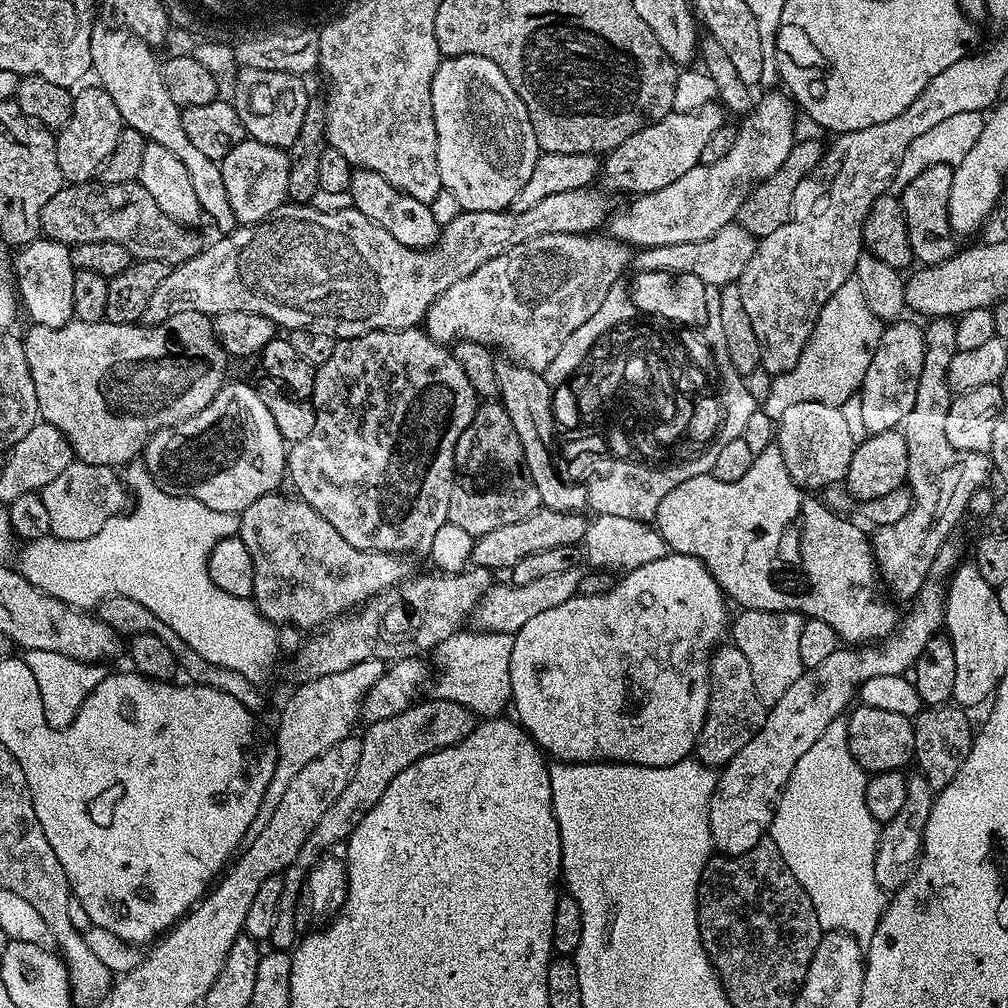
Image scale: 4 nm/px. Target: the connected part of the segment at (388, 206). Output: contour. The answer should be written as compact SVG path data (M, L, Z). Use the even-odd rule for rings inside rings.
M357 168L350 178L348 193L352 199L352 207L357 208L366 218L370 218L382 230L386 230L393 238L398 238L402 246L411 248L437 247L442 231L441 224L436 221L432 213L432 205L418 202L418 198L410 198L402 190L390 186L382 174L374 174L374 170Z

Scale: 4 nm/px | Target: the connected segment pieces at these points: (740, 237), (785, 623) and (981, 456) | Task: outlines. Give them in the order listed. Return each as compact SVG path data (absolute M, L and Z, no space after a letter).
M733 222L702 242L675 243L674 246L641 249L633 255L632 264L639 271L664 270L678 276L694 274L702 279L707 287L721 288L725 284L739 281L742 270L753 256L756 246L756 238L744 227Z
M762 610L737 611L730 624L730 640L750 662L750 674L754 674L754 690L765 706L770 706L798 682L804 673L802 658L798 654L798 641L805 617L798 612L763 612Z
M932 318L924 328L924 357L922 358L922 378L918 378L918 390L914 394L914 406L910 414L906 414L902 431L906 438L906 458L908 459L907 487L912 490L912 505L906 516L894 526L882 526L871 533L872 555L876 557L876 570L883 587L897 601L911 601L919 594L921 586L932 576L934 558L938 550L949 539L948 536L960 520L960 515L968 512L968 503L976 491L989 482L988 475L993 475L992 458L986 452L958 450L958 446L950 446L946 439L946 414L952 405L953 391L948 386L948 367L950 358L958 350L954 342L956 325L948 318Z

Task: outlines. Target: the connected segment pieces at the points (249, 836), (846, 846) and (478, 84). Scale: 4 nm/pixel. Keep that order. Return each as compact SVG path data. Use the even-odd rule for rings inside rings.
M371 660L358 662L358 666L349 666L347 670L338 670L338 674L326 674L326 678L311 680L299 685L296 693L284 704L284 713L280 716L280 725L276 728L274 743L276 745L276 765L274 778L270 778L270 786L266 786L266 794L254 822L250 822L250 830L246 830L244 844L254 842L262 830L266 830L266 822L270 822L270 814L274 814L274 806L282 802L282 794L286 794L286 786L306 766L306 762L314 762L318 754L326 754L330 746L342 742L353 735L352 728L361 719L360 707L364 705L364 695L382 678L386 671L385 661Z
M845 721L830 722L830 726L822 730L822 738L818 738L818 742L814 742L802 758L798 758L780 801L776 803L770 829L770 838L774 846L778 846L778 854L782 854L790 874L794 874L802 890L806 890L814 906L814 914L818 914L820 929L824 932L845 932L861 942L872 937L886 907L886 893L874 878L874 858L881 825L877 824L874 814L866 810L867 785L868 776L854 760L847 745Z
M450 56L441 59L430 86L430 106L434 110L434 130L438 138L438 174L440 175L443 191L454 194L454 198L458 198L463 211L502 211L511 209L514 198L518 198L522 186L526 186L526 182L530 179L530 174L534 174L534 166L542 153L538 146L538 138L534 138L534 126L530 126L530 114L526 110L522 98L518 98L514 86L510 86L510 82L506 82L506 74L502 74L502 70L498 70L498 66L494 66L494 62L490 62L490 58Z

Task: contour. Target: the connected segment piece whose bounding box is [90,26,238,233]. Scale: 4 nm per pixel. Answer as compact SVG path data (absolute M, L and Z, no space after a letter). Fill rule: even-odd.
M93 27L90 44L92 54L92 72L97 76L99 87L114 98L114 106L118 106L118 114L122 114L127 127L138 130L145 141L166 146L170 154L175 154L186 166L186 174L190 174L190 183L194 186L194 194L198 194L201 213L206 214L220 227L221 233L231 232L237 227L236 215L230 210L230 198L226 198L226 186L222 184L222 170L217 161L206 158L202 150L197 150L194 142L190 142L186 130L182 127L182 111L179 104L170 98L170 90L166 90L166 82L161 61L156 61L153 49L142 42L134 33L123 27Z

